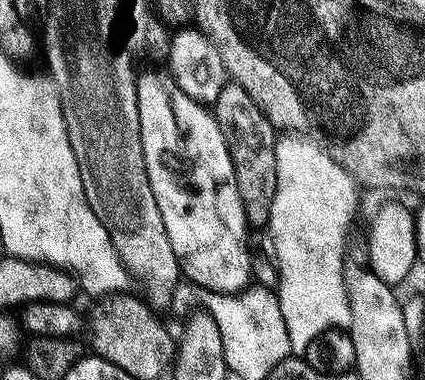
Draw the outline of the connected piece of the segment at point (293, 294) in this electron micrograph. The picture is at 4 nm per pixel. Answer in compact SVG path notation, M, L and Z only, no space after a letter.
M284 136L278 141L278 192L272 205L272 246L280 265L278 295L290 336L290 348L296 356L307 355L313 341L329 331L347 331L351 324L351 306L347 284L344 283L344 265L350 254L348 233L356 222L360 194L356 182L346 171L334 168L328 153L299 136Z

